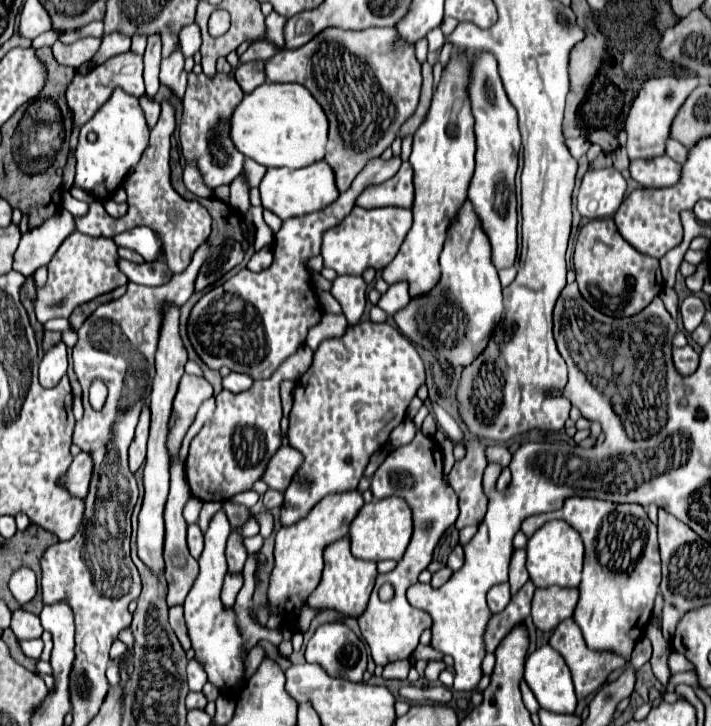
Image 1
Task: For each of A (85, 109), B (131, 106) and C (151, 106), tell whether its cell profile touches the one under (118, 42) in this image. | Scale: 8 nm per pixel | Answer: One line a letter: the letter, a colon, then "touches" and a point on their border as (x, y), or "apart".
A: touches (110, 58)
B: apart
C: apart

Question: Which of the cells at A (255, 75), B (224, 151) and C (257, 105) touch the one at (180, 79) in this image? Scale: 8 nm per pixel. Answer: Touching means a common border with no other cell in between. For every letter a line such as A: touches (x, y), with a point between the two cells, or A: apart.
A: apart
B: touches (185, 87)
C: apart

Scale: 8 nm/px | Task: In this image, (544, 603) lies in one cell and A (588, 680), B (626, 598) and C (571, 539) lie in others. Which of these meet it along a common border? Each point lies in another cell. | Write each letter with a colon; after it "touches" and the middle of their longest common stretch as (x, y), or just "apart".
A: touches (559, 623)
B: touches (577, 602)
C: touches (557, 585)

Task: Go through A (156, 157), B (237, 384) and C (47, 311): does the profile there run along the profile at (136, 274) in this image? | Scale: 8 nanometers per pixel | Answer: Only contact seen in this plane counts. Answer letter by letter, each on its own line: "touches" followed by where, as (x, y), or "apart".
A: touches (168, 267)
B: apart
C: touches (120, 270)

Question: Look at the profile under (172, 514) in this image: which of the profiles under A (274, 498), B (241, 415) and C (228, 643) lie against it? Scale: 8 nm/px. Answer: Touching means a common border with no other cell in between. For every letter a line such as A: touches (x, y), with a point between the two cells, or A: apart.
A: apart
B: touches (186, 480)
C: touches (192, 582)

